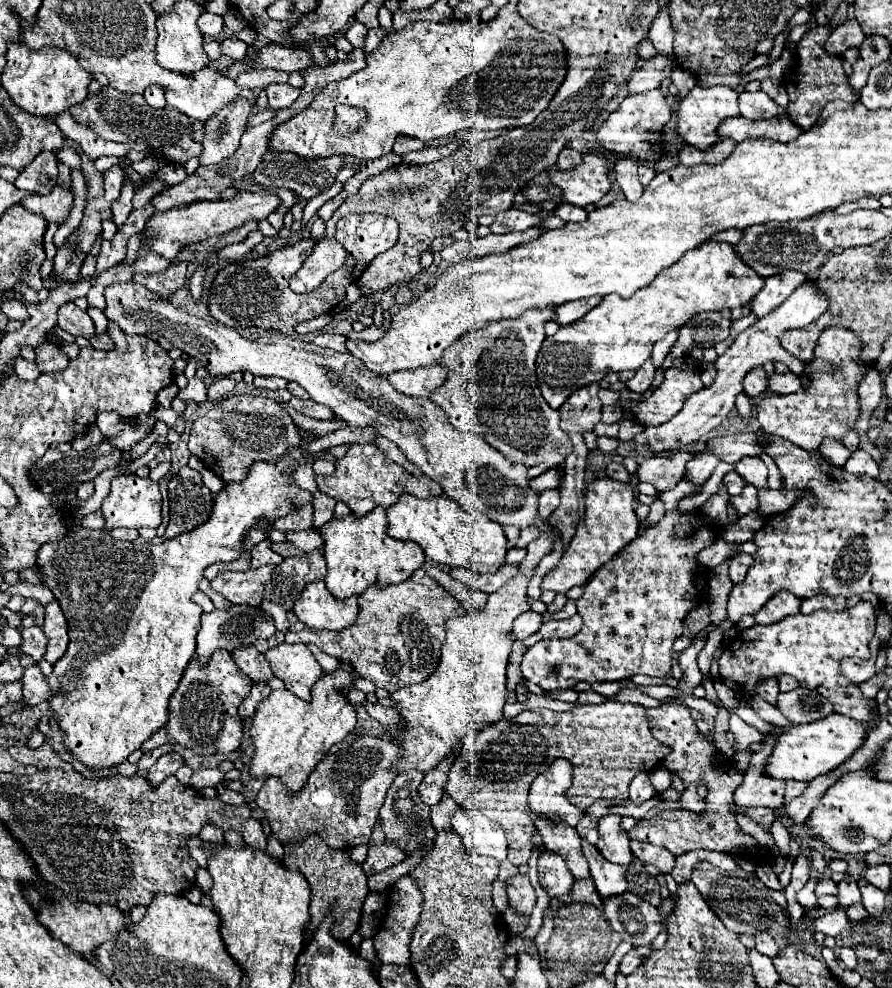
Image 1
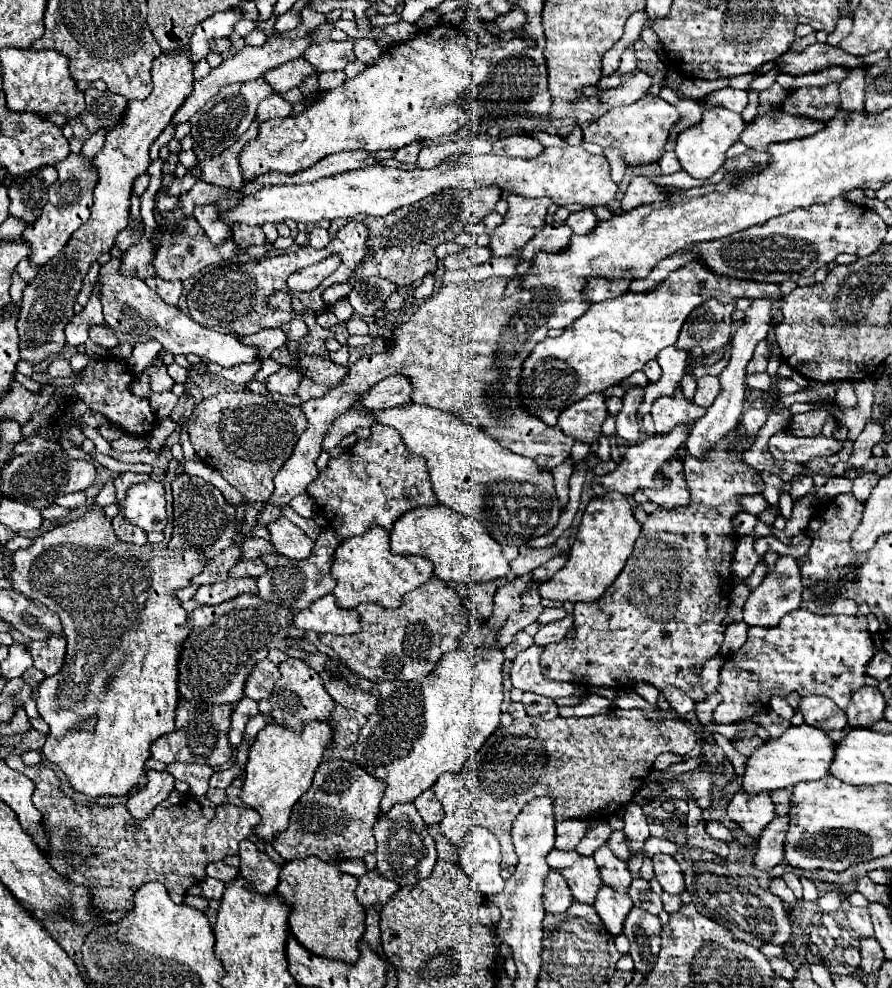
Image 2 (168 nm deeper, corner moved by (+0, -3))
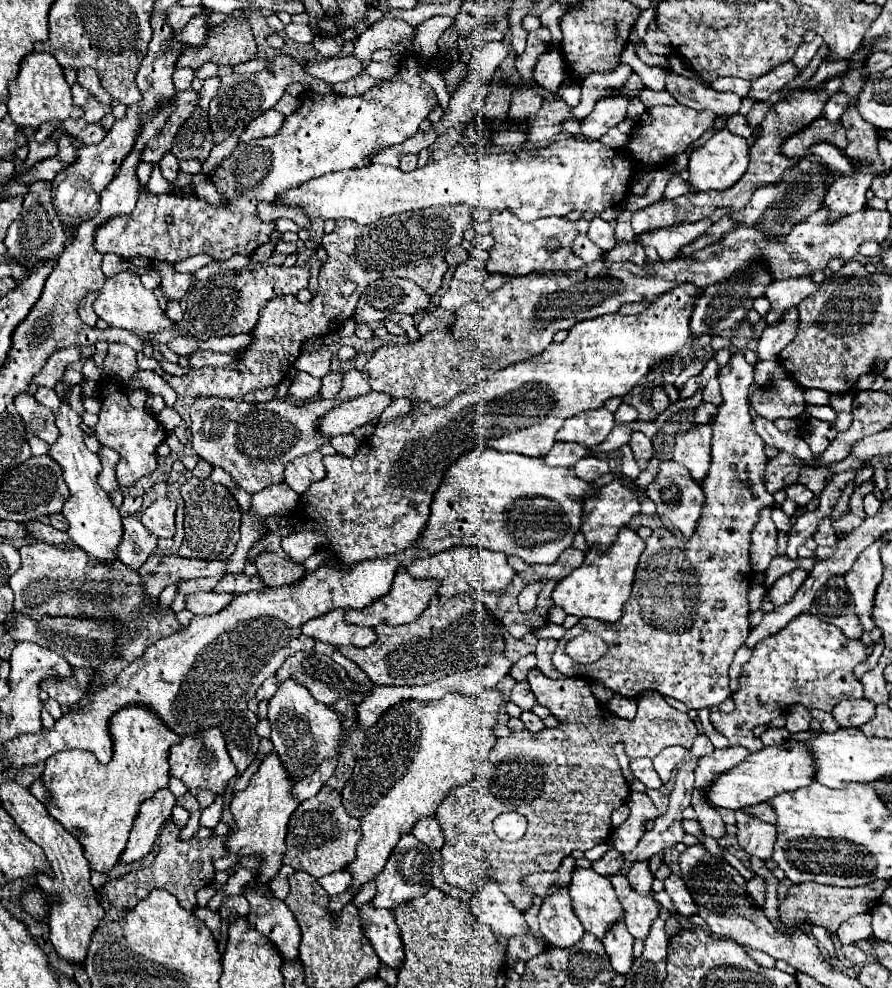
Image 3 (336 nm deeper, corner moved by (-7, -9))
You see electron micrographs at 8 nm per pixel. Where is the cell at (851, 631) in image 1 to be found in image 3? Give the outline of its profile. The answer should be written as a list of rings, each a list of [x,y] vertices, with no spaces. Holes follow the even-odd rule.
[[[801,614],[753,648],[749,662],[743,664],[739,674],[739,690],[731,696],[735,710],[731,714],[711,712],[711,724],[723,736],[753,738],[751,730],[755,726],[769,724],[791,704],[831,712],[841,698],[863,698],[863,688],[853,668],[867,660],[871,650],[871,646],[843,636],[839,628],[821,622],[817,616]]]

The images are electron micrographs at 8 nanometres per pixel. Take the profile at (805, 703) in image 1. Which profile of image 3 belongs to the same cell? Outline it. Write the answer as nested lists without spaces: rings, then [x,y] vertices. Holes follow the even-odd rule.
[[[841,700],[833,708],[831,716],[841,728],[849,728],[849,726],[859,728],[875,716],[875,704],[869,700]]]

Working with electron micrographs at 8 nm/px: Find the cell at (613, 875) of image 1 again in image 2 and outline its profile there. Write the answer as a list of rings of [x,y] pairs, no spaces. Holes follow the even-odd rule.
[[[602,886],[594,902],[594,910],[600,916],[604,928],[612,936],[620,936],[624,918],[628,916],[628,910],[632,910],[632,900],[624,894],[616,894],[616,890],[612,890],[610,886]]]

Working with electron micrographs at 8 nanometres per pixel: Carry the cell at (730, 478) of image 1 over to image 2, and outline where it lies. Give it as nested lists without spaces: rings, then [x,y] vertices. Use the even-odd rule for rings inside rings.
[[[760,496],[760,498],[744,498],[744,510],[758,516],[760,512],[764,512],[768,508],[768,502]]]

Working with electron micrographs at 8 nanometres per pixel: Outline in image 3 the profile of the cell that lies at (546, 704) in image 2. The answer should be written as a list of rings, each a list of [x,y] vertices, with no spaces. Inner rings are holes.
[[[529,710],[529,712],[523,712],[523,714],[521,714],[521,720],[525,722],[525,728],[531,730],[531,732],[539,732],[539,730],[545,728],[543,720],[541,720],[537,714],[533,714],[531,710]]]

